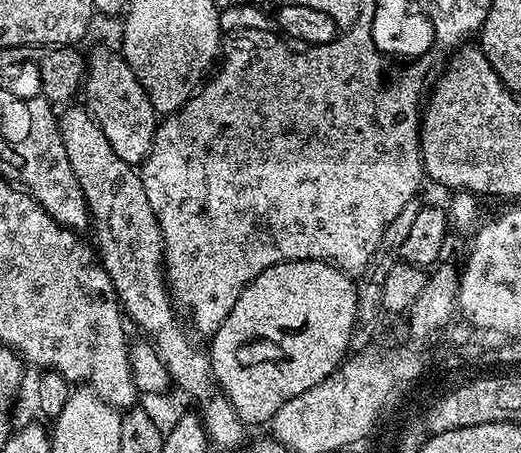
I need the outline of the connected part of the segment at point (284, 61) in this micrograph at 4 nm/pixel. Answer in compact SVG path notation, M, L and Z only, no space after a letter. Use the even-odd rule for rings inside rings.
M253 28L250 32L239 33L230 44L228 41L220 61L221 69L220 64L216 69L217 77L209 85L206 83L180 110L168 113L158 123L149 156L139 168L143 190L147 190L147 202L151 202L151 210L155 210L165 243L165 279L169 282L169 291L174 301L193 315L194 326L206 334L217 332L231 314L235 302L239 302L239 294L243 294L246 286L259 278L263 270L276 264L288 260L322 260L354 278L360 277L372 265L387 226L398 217L403 206L414 200L421 188L421 180L426 179L421 161L418 97L414 95L405 102L393 102L392 96L381 92L377 56L373 56L369 48L357 48L357 36L342 31L329 44L314 44L301 50L305 52L292 52L288 48L290 45L276 31L273 32Z

